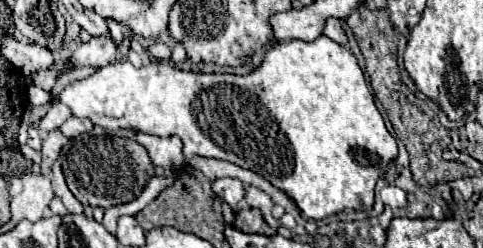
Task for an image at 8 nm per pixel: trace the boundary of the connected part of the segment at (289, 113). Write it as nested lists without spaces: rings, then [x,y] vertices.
[[[318,36],[314,42],[278,42],[266,52],[262,66],[246,76],[194,74],[158,60],[144,68],[134,68],[126,60],[98,68],[92,76],[68,84],[58,96],[30,86],[28,100],[34,106],[62,102],[74,116],[90,118],[94,126],[102,126],[108,132],[132,128],[156,136],[176,134],[184,144],[188,160],[192,156],[208,156],[258,172],[270,184],[284,190],[298,204],[306,220],[322,220],[342,210],[370,210],[374,204],[374,186],[384,172],[384,164],[398,156],[396,140],[386,130],[358,60],[348,48],[328,36]]]

